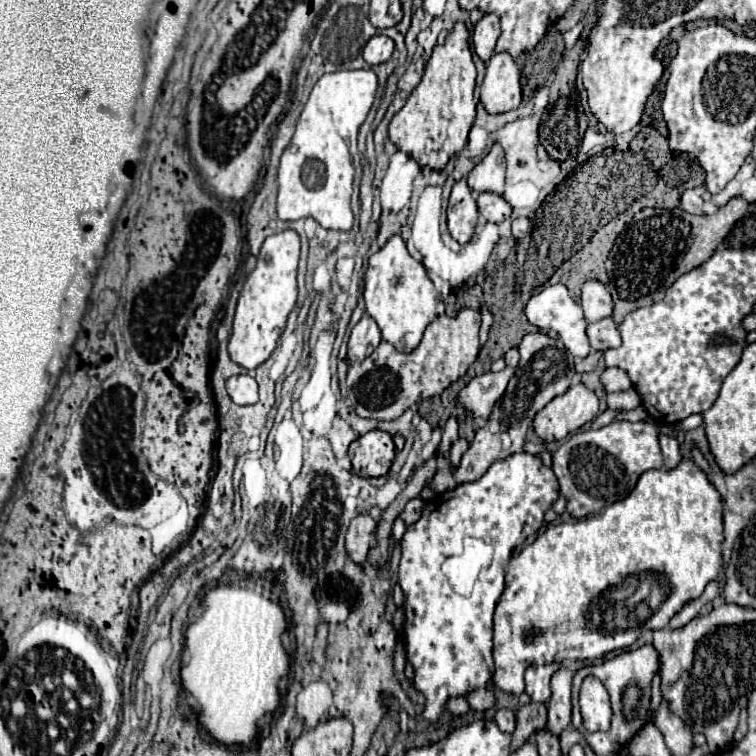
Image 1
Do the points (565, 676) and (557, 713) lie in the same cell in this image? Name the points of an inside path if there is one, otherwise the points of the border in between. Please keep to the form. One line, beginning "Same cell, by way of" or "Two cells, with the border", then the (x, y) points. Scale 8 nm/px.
Same cell, by way of (554, 706)

